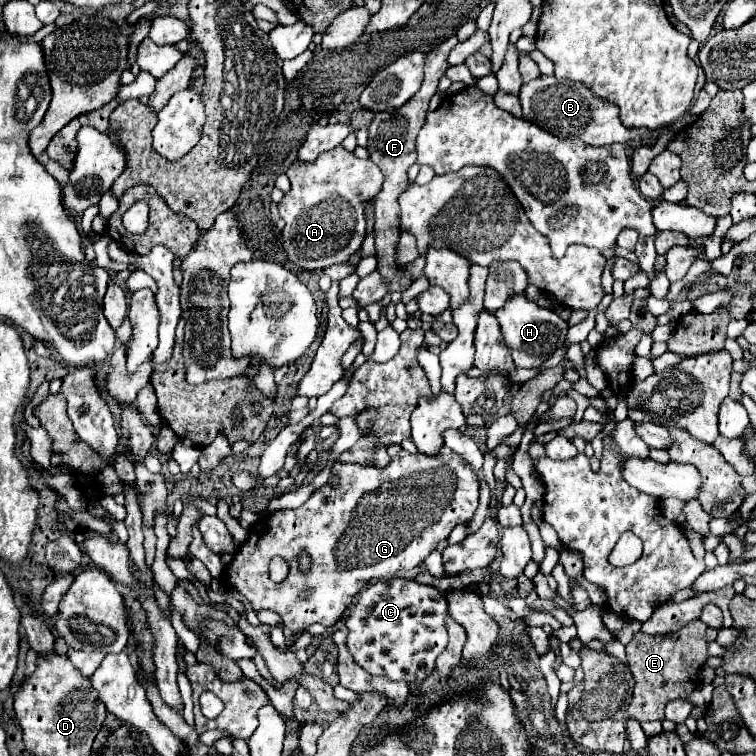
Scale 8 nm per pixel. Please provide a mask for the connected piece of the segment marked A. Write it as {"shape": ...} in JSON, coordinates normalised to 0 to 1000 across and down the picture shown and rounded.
{"shape":[[[454,190],[419,206],[414,217],[388,217],[380,225],[385,251],[369,267],[369,283],[377,291],[372,325],[380,344],[401,357],[427,357],[459,347],[483,315],[480,267],[504,250],[504,225],[488,209],[472,209]]]}

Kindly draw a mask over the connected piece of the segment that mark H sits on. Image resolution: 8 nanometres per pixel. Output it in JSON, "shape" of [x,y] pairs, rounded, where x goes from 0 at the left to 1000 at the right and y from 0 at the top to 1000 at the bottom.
{"shape":[[[694,389],[679,392],[663,410],[657,410],[657,423],[663,423],[668,455],[673,455],[684,487],[716,484],[747,452],[753,437],[753,429],[745,421],[739,421],[726,407],[713,407],[708,399],[700,399]]]}

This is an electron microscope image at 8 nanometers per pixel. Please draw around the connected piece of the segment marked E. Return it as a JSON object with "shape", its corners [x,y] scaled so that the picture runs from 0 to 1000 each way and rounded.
{"shape":[[[917,820],[896,836],[866,841],[853,841],[843,836],[837,841],[837,847],[829,852],[829,873],[835,878],[835,889],[840,897],[840,913],[827,950],[840,950],[845,955],[877,952],[877,937],[882,929],[909,923],[922,910],[925,886],[935,873],[933,833],[933,823]]]}

